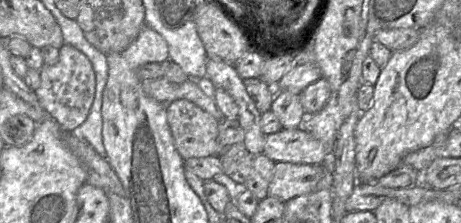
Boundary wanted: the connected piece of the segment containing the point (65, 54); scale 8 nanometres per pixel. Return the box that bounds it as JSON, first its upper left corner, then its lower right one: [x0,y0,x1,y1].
[34,44,95,132]

